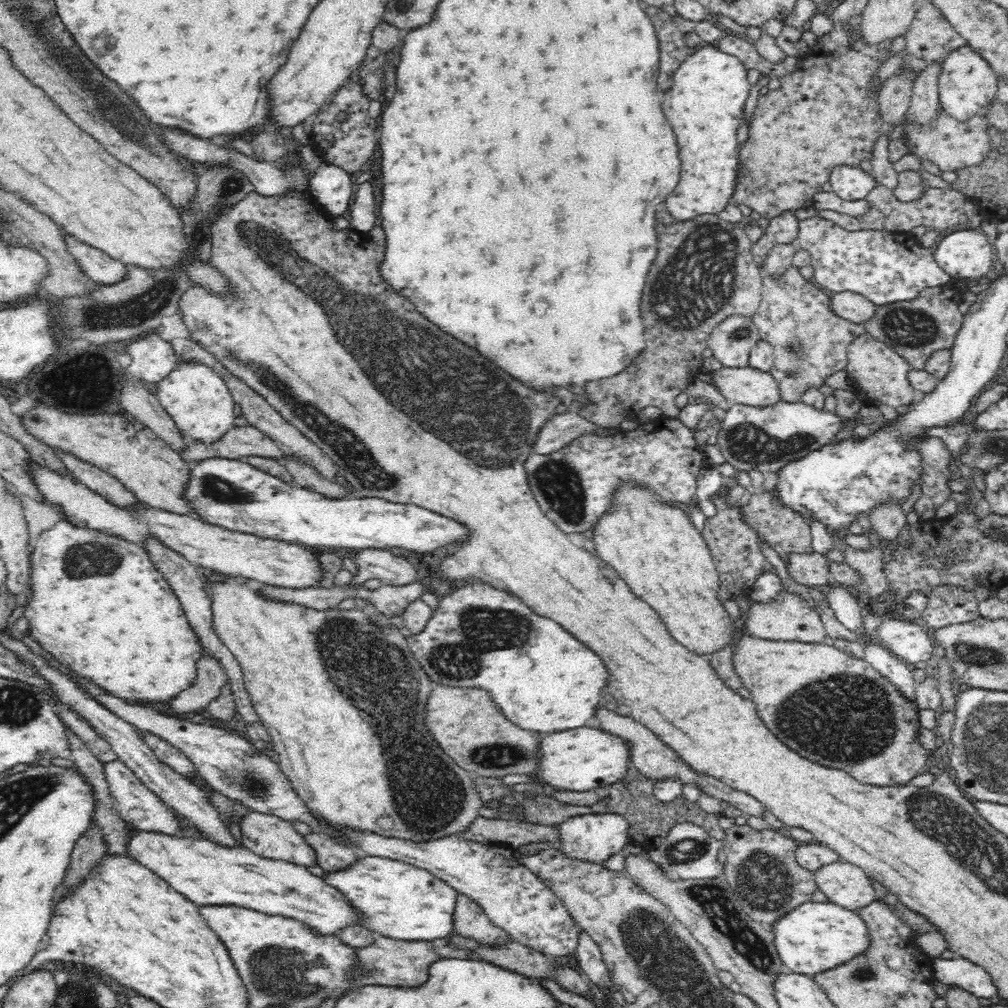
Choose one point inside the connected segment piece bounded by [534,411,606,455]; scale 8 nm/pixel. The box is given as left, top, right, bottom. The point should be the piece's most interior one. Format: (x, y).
(559, 430)

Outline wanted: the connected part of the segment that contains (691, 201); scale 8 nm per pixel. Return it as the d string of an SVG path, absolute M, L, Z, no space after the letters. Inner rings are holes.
M702 44L690 56L683 60L674 71L671 86L665 91L662 110L674 128L680 158L682 158L682 176L676 186L676 194L670 194L666 200L668 212L676 220L690 220L694 217L712 214L716 215L726 208L734 194L736 178L738 178L738 156L734 152L738 128L744 122L744 102L750 94L752 87L746 77L747 68L738 58L721 52L716 45Z

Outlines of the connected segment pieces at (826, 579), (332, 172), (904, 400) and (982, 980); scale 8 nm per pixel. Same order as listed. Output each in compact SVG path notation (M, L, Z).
M822 553L790 556L788 572L800 585L826 589L830 585L830 559Z
M322 163L310 178L315 200L334 216L347 214L348 202L354 190L350 174L339 166Z
M866 332L858 336L847 348L848 364L846 370L856 382L857 388L862 388L866 394L872 398L878 398L882 404L902 407L912 402L916 389L908 380L908 372L912 369L910 363L902 358L894 348L886 343L875 339L870 333Z
M934 958L932 970L936 981L949 990L959 988L973 996L997 1001L997 990L986 970L962 959L943 960Z

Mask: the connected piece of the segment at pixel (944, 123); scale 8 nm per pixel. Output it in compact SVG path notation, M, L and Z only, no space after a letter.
M940 104L932 124L921 124L912 117L904 115L904 132L906 132L906 148L909 154L919 159L936 164L943 171L956 171L959 168L977 165L986 159L991 152L992 136L990 136L991 123L986 112L974 114L966 120L953 118Z

